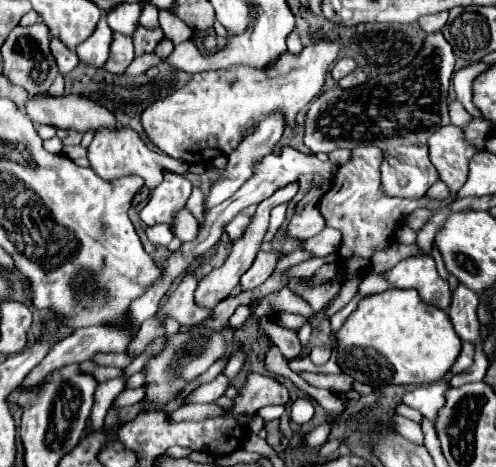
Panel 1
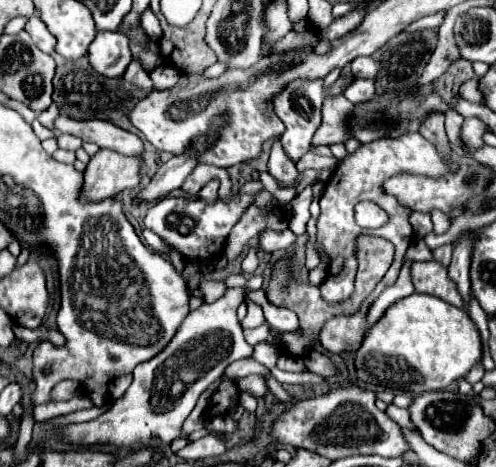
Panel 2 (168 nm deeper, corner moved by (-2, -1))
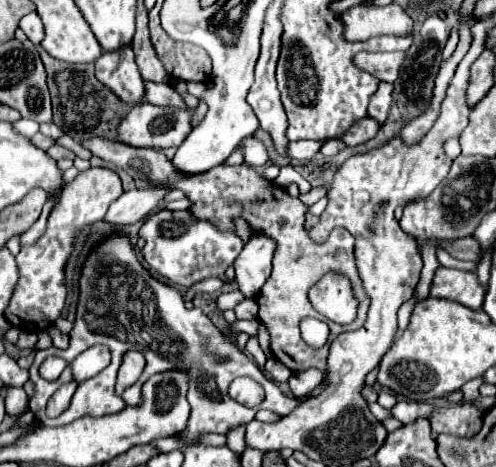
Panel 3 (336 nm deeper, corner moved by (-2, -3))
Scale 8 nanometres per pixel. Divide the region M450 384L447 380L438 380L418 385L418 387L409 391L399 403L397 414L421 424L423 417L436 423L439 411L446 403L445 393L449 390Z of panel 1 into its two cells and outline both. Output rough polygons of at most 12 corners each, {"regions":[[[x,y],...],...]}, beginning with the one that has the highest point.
{"regions":[[[447,380],[418,385],[402,402],[436,423]],[[399,403],[396,411],[407,419],[422,423],[423,415],[418,410]]]}

